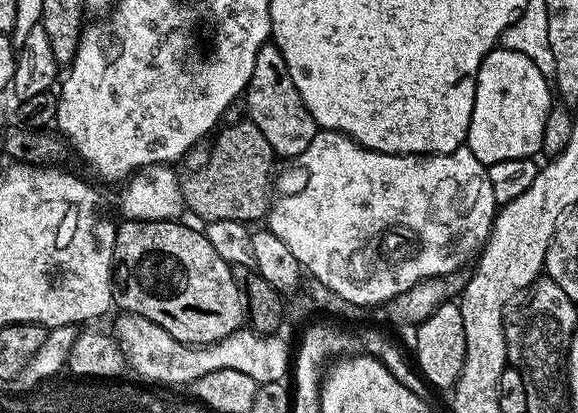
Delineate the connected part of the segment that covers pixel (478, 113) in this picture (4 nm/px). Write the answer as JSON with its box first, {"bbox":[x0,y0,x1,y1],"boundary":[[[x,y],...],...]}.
{"bbox":[467,46,555,165],"boundary":[[[498,46],[488,52],[479,66],[475,86],[475,106],[471,110],[471,126],[467,146],[475,158],[483,165],[507,162],[511,158],[533,158],[541,152],[543,126],[547,126],[547,114],[555,106],[555,96],[551,91],[550,77],[544,76],[535,62],[516,50]]]}

